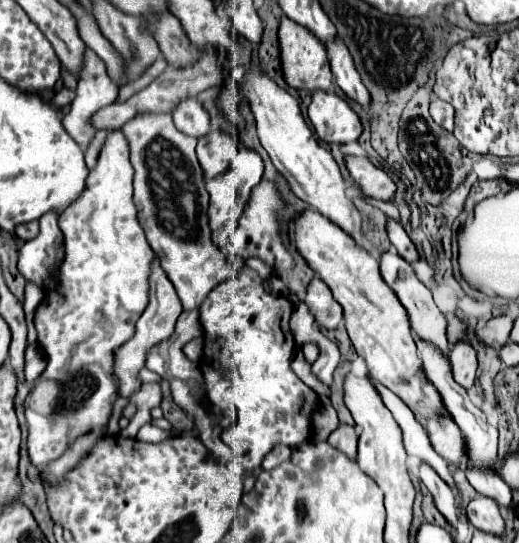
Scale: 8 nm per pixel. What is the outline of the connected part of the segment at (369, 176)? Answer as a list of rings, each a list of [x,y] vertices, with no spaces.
[[[346,155],[346,167],[354,181],[362,187],[366,197],[378,199],[378,201],[394,201],[396,195],[396,183],[390,179],[390,175],[376,167],[368,157],[354,157]]]

